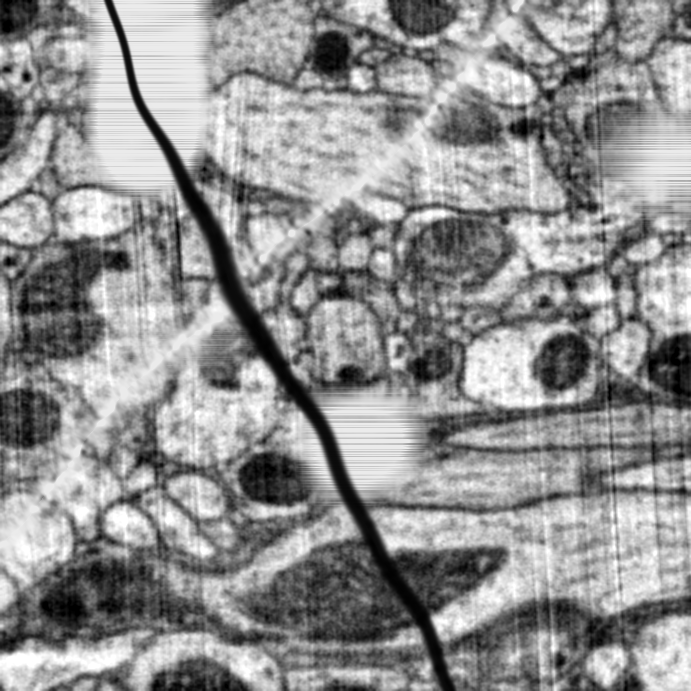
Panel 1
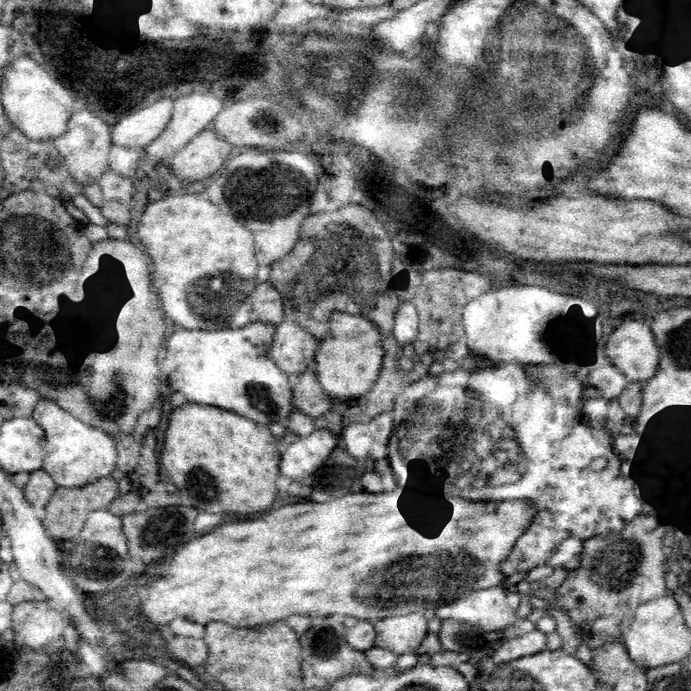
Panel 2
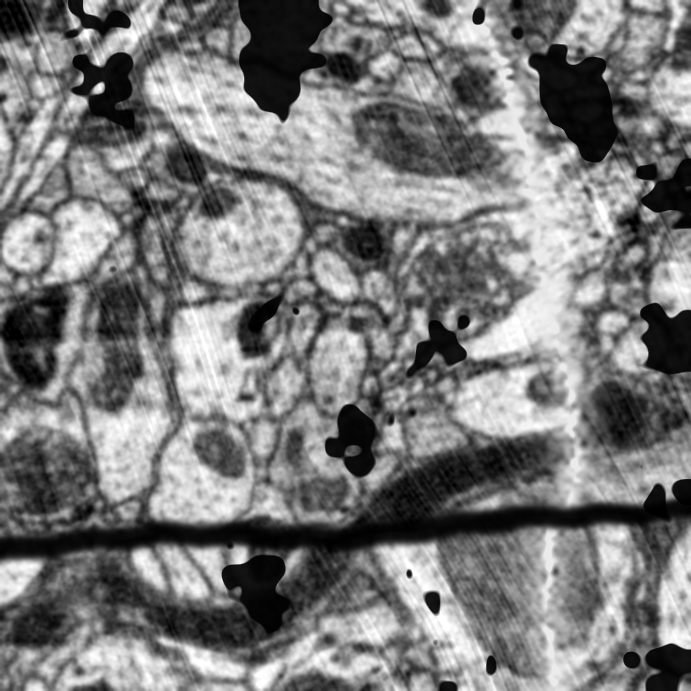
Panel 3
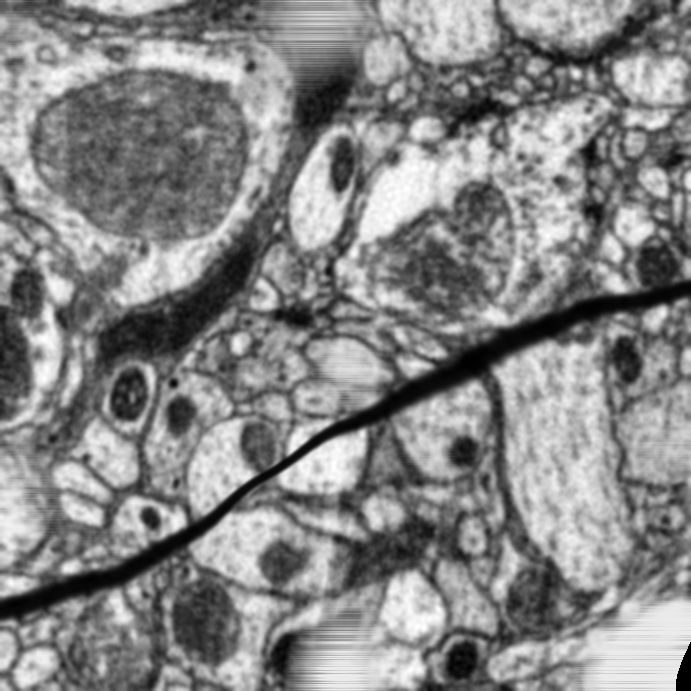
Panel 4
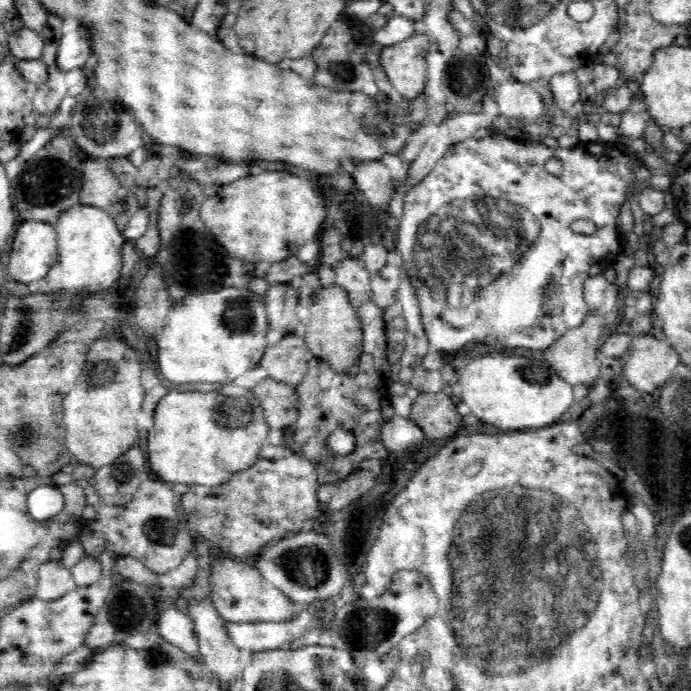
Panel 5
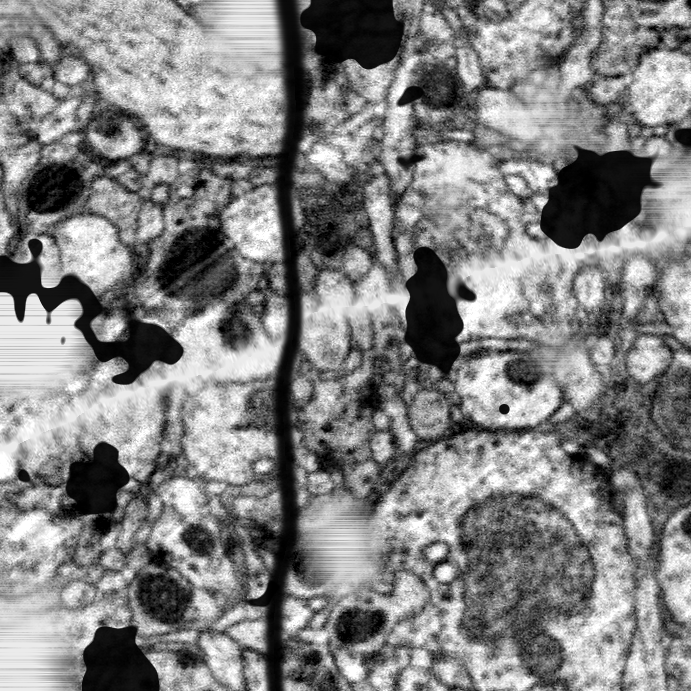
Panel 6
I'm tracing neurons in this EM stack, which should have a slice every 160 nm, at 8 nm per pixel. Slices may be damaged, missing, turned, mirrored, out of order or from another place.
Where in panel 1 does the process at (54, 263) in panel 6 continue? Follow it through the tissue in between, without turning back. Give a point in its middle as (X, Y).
(28, 221)

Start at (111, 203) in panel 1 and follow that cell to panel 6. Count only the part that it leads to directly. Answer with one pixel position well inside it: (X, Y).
(93, 261)

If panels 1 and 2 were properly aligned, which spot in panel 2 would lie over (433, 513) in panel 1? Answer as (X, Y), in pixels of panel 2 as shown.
(452, 185)

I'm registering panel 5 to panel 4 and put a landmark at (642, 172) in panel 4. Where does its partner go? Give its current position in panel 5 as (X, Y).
(569, 89)

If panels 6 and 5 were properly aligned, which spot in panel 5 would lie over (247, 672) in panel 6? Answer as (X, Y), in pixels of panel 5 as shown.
(214, 674)

